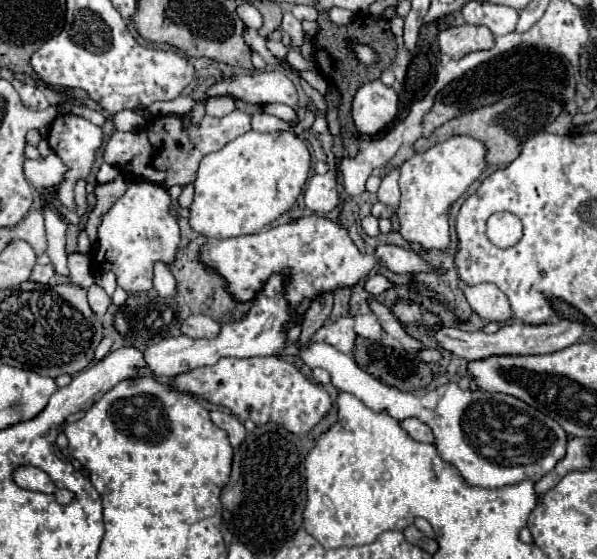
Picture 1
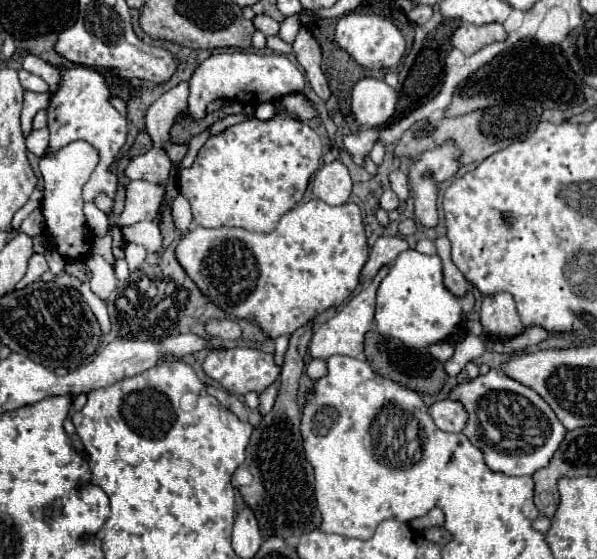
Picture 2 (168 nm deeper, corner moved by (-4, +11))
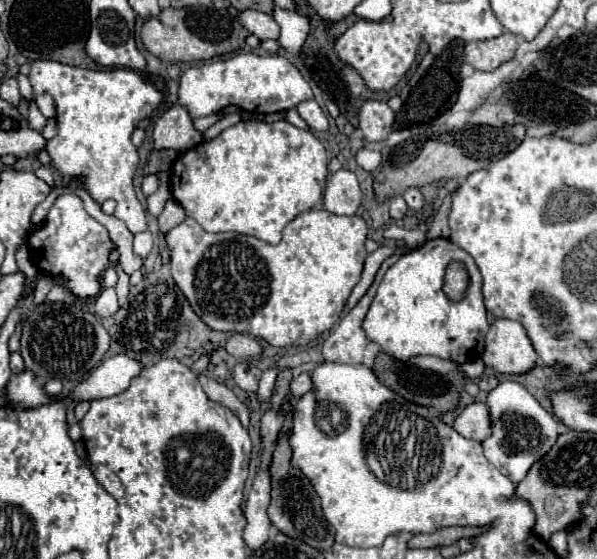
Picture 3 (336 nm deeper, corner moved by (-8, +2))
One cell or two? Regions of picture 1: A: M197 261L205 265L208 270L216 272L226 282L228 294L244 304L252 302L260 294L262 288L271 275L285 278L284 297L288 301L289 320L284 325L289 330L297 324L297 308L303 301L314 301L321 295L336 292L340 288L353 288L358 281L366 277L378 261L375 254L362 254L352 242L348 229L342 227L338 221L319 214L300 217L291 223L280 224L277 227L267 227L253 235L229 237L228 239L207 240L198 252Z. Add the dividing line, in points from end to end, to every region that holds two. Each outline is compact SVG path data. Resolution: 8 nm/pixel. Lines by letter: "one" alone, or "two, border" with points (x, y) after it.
A: one

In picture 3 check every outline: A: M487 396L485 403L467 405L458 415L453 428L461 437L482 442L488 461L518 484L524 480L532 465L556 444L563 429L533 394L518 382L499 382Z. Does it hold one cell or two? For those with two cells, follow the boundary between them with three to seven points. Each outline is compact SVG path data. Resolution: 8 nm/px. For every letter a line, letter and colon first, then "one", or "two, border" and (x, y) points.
A: two, border (485, 403), (488, 408), (488, 417), (491, 421), (491, 432), (482, 442)

